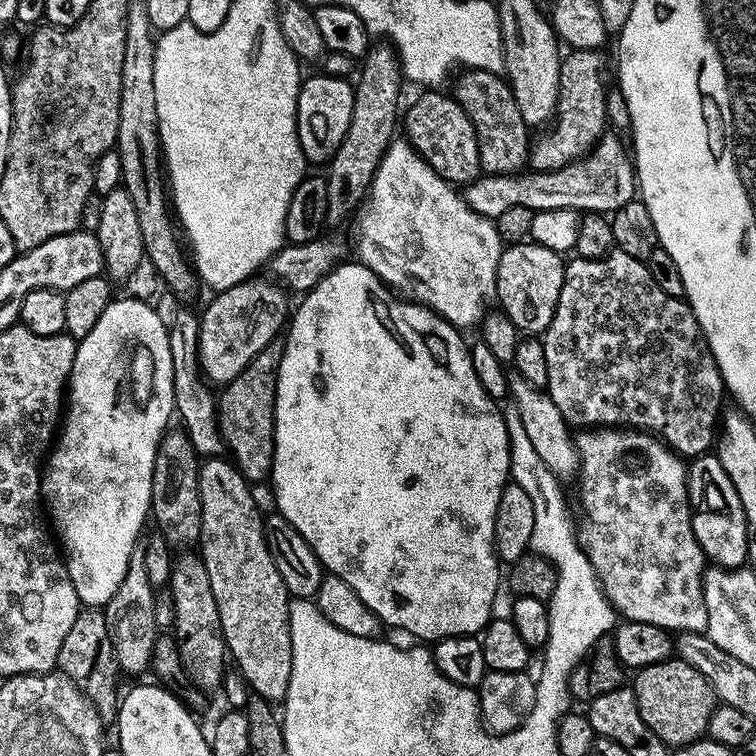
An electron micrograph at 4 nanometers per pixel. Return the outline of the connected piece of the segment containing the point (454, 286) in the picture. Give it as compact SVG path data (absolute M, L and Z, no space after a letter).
M396 138L388 145L355 220L359 263L366 265L393 292L433 308L455 328L467 330L471 324L481 323L486 315L484 304L491 305L496 299L496 275L502 251L499 232L495 223L474 211L463 195L443 180L407 139Z

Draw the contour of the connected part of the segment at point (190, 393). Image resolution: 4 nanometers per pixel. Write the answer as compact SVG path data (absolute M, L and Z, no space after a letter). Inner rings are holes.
M169 292L155 302L154 307L163 324L168 328L170 342L170 362L174 366L174 394L176 395L175 415L180 416L183 429L187 432L197 456L201 458L216 458L225 451L224 437L220 434L218 423L218 400L213 389L205 382L200 370L200 322L197 313L182 305L181 299ZM205 384L205 385L204 385ZM208 388L209 389L208 389ZM221 451L221 452L220 452Z

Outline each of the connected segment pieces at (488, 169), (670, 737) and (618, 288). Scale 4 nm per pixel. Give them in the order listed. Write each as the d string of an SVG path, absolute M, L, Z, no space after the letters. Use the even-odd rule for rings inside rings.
M473 68L463 73L464 77L456 84L454 99L470 118L478 138L478 158L481 173L489 176L510 176L519 173L530 160L530 129L518 110L518 102L514 102L512 88L503 75L494 72L483 72L481 68Z
M669 658L639 669L635 673L634 691L642 722L669 746L689 744L701 739L708 731L712 711L718 707L716 691L694 666L679 658Z
M619 250L609 252L602 260L569 259L564 266L562 294L558 294L558 306L554 310L554 318L542 334L542 339L546 350L546 366L548 367L546 391L558 406L558 410L562 410L564 419L568 421L569 425L584 424L580 426L595 426L597 428L627 426L651 432L652 435L660 437L681 458L695 458L713 451L718 439L718 425L722 420L722 409L725 407L725 405L723 406L724 400L726 401L724 379L718 370L714 354L708 349L708 340L700 331L698 318L688 305L687 299L671 296L666 294L666 290L659 288L658 282L654 282L654 278L650 278L650 270L645 261L635 260L630 254ZM572 368L574 371L580 372L581 378L588 384L572 384Z

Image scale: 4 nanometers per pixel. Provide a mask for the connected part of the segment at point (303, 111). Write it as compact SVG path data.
M325 74L312 76L299 85L296 94L296 133L304 151L305 161L327 165L350 127L351 112L354 110L355 87L347 79Z

